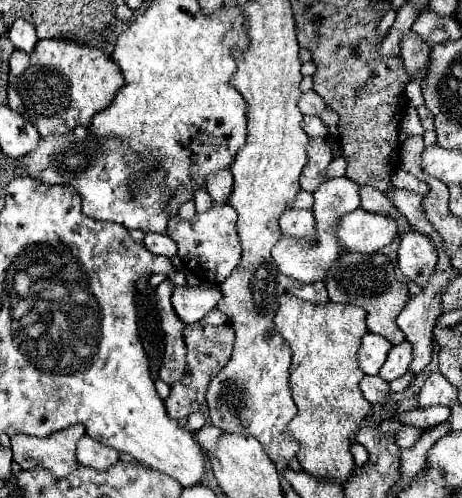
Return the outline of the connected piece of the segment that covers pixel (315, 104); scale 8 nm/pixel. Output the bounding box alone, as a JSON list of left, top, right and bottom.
[298,91,326,115]

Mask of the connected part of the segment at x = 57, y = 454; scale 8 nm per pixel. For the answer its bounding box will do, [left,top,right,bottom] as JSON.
[12,423,86,479]

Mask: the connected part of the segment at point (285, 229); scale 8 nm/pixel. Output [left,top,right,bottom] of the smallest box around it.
[280,209,314,237]

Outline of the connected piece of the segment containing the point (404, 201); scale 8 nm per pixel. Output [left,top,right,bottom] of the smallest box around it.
[390,189,442,249]

